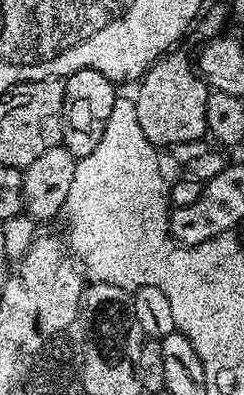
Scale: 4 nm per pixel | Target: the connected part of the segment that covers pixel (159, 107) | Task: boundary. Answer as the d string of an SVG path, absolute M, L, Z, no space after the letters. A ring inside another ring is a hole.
M177 51L168 52L148 68L138 82L139 94L134 94L133 100L137 107L137 119L141 122L141 131L145 131L145 139L149 139L156 147L180 145L186 141L197 141L208 136L205 123L205 103L209 86L199 76L196 66L187 62L186 57Z

